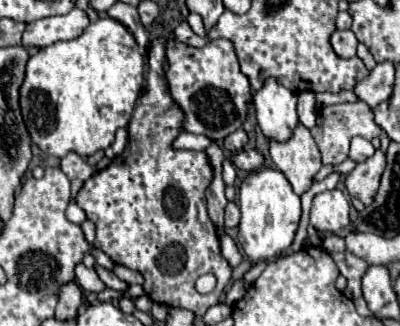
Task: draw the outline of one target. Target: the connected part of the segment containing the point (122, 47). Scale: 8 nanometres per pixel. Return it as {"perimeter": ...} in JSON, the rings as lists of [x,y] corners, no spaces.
{"perimeter":[[[102,17],[90,23],[88,29],[72,41],[58,41],[50,47],[38,49],[26,67],[26,79],[20,89],[20,105],[24,123],[30,131],[32,141],[48,155],[64,157],[74,151],[80,157],[88,157],[112,145],[114,135],[120,127],[126,127],[132,119],[136,99],[144,85],[144,55],[136,45],[132,33],[120,25],[120,21]]]}

